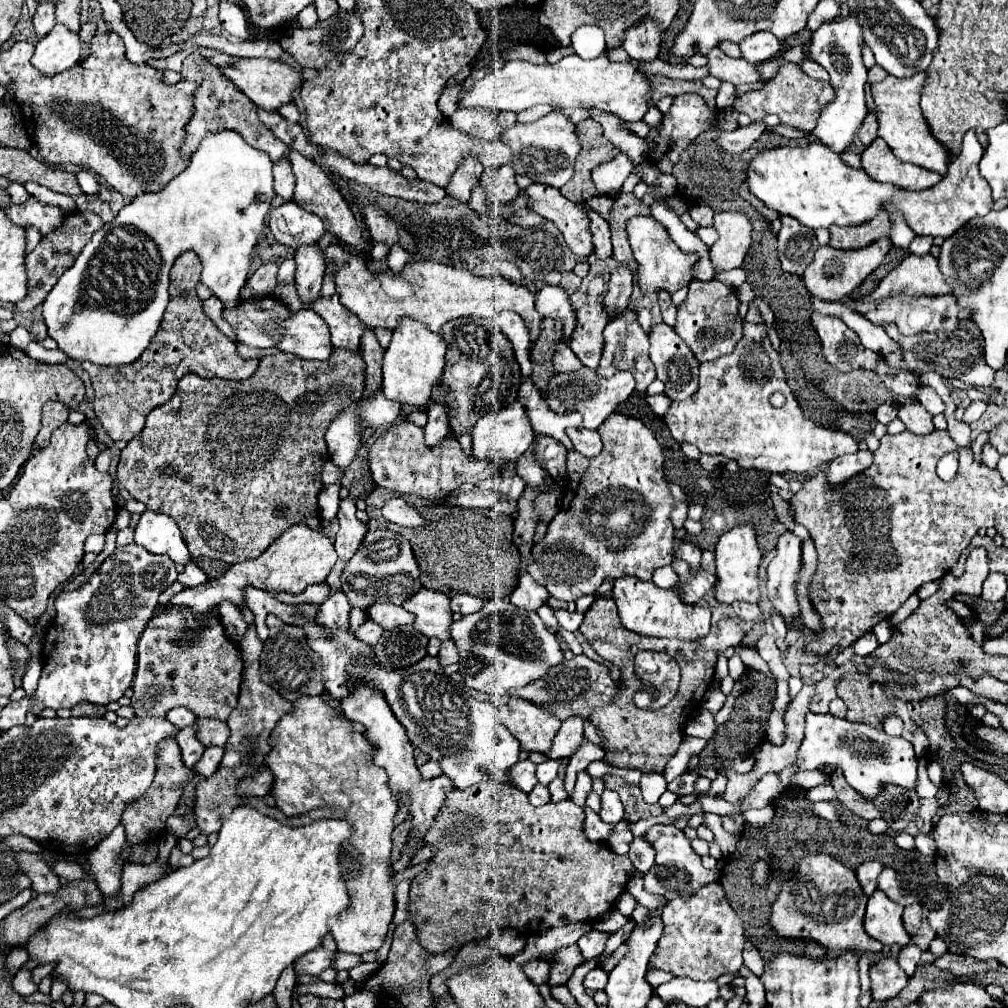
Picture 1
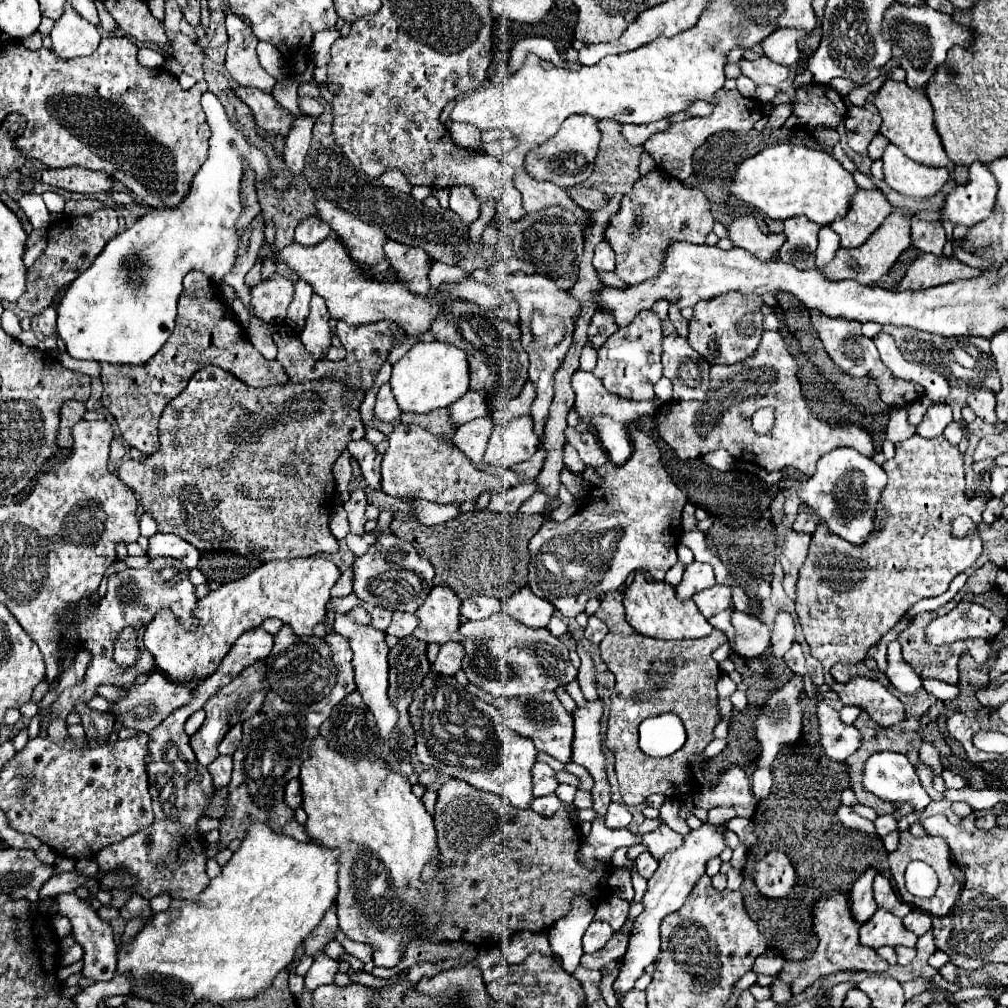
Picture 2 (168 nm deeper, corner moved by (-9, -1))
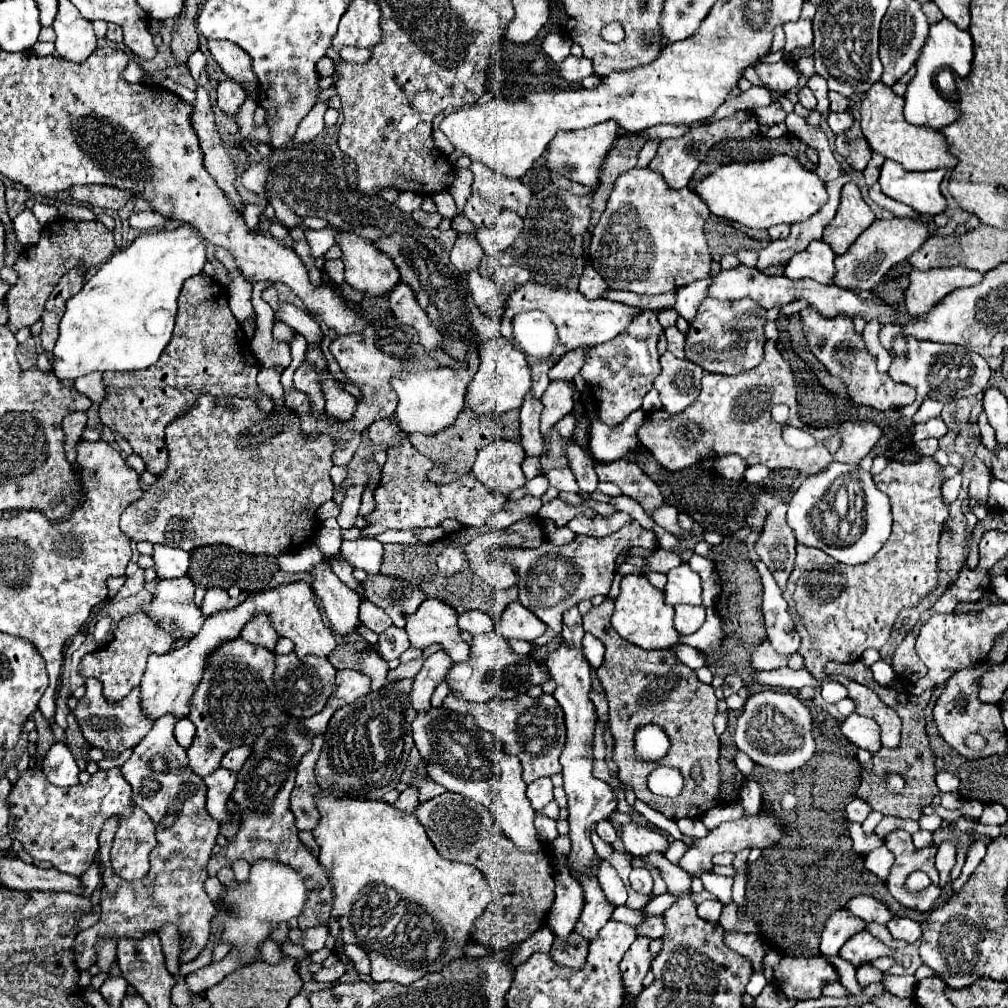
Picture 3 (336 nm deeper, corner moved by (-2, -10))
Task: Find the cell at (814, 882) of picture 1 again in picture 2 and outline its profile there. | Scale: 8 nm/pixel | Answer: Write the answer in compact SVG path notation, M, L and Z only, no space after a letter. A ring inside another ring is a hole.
M833 893L829 899L821 899L815 909L813 909L813 923L815 923L815 933L819 937L819 945L809 955L809 959L803 961L785 960L783 969L779 973L779 979L791 985L791 993L799 995L807 987L811 987L817 979L835 975L839 971L867 971L867 973L885 973L889 969L887 961L879 959L875 949L867 949L859 943L859 927L851 919L849 913L849 903L845 893Z

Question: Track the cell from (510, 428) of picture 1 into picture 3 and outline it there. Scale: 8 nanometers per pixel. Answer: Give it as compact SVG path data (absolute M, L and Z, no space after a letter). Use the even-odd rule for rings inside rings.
M496 438L478 452L478 458L472 466L472 474L490 490L500 494L510 494L516 488L522 488L526 476L522 472L524 450L518 442Z

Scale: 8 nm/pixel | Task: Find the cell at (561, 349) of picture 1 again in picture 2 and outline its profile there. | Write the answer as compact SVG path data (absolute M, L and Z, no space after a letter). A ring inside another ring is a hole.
M577 371L573 375L571 385L575 391L575 411L595 427L595 433L601 441L601 447L607 451L611 463L623 465L631 457L631 449L633 449L629 427L633 423L637 423L643 415L653 415L655 401L631 401L631 399L613 397L593 373L585 373L585 371Z

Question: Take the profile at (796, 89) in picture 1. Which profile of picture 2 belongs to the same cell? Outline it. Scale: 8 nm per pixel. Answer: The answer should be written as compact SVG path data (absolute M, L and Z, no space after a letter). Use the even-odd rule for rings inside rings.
M809 83L797 89L797 103L793 113L799 117L799 123L807 129L813 127L829 127L835 129L847 115L847 107L843 97L831 89L829 85Z

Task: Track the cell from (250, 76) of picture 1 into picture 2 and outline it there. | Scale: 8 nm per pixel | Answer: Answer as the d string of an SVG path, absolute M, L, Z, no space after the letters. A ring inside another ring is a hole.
M229 15L225 19L227 35L229 35L229 47L227 47L227 71L229 75L245 87L261 89L263 93L271 93L275 87L275 79L261 67L255 47L257 37L251 33L251 27L243 23L239 17Z

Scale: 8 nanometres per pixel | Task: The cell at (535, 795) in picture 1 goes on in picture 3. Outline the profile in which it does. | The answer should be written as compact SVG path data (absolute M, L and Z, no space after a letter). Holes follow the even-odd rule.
M536 812L534 828L536 828L536 832L538 832L538 838L542 838L542 842L552 842L552 840L558 836L556 820L554 820L554 818L548 818L548 816L540 814L540 812Z

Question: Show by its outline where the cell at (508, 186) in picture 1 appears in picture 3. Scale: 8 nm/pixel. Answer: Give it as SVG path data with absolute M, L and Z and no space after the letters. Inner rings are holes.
M502 210L498 216L498 222L494 226L476 230L476 238L478 238L480 246L484 248L484 254L494 256L494 254L502 252L516 238L516 234L522 230L522 226L524 226L524 222L518 214L514 214L512 210Z

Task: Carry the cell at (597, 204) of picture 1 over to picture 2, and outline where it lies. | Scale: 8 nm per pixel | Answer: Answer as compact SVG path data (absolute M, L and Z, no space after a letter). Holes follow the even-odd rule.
M567 187L565 191L567 191L567 193L571 195L571 199L573 199L581 209L585 209L585 211L595 211L595 209L599 209L599 207L605 205L605 197L603 197L597 189Z

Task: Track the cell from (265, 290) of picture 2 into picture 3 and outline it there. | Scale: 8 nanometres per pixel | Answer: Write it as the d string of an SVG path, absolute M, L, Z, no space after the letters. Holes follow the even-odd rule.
M278 302L278 308L276 308L274 316L276 316L276 322L284 322L296 334L302 334L310 344L322 340L322 330L316 324L316 320L312 316L308 316L308 312L296 308L294 304Z

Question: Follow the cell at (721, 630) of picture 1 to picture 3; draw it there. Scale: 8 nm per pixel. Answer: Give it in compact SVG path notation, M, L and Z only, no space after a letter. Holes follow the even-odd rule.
M764 640L760 646L754 648L754 652L750 656L750 664L756 670L776 670L776 668L786 666L788 664L788 658L776 654L774 648L770 646L770 642Z

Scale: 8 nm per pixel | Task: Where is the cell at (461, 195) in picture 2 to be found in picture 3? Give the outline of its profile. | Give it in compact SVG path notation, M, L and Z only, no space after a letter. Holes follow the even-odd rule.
M466 232L456 234L456 242L450 252L450 260L460 272L466 274L468 270L478 268L482 256L484 256L484 250L480 248L474 234L466 234Z

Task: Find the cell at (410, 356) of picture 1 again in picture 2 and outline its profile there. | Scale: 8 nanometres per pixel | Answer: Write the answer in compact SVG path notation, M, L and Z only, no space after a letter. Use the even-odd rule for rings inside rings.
M417 343L413 345L403 359L393 365L391 391L401 411L407 413L429 413L441 407L449 407L453 401L461 399L469 391L469 363L461 349L449 343Z

